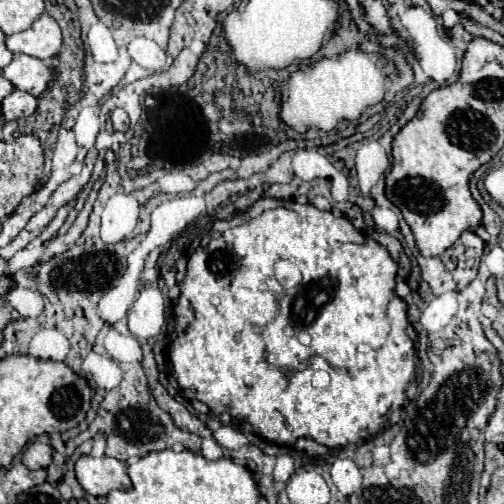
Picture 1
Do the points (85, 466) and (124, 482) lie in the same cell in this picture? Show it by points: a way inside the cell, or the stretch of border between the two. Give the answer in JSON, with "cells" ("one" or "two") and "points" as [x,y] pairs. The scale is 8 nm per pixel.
{"cells":"one","points":[[89,476],[116,478]]}

